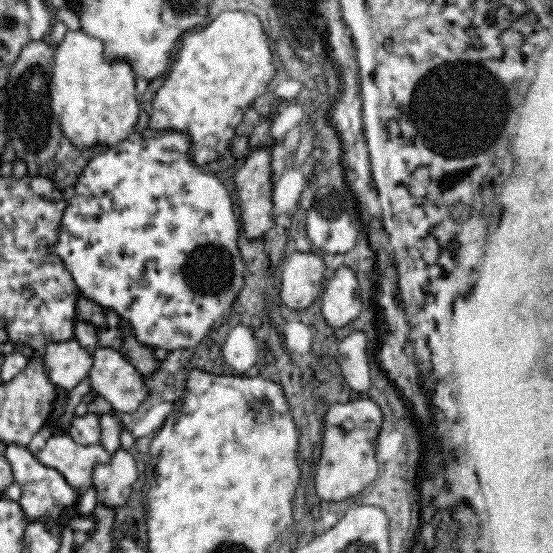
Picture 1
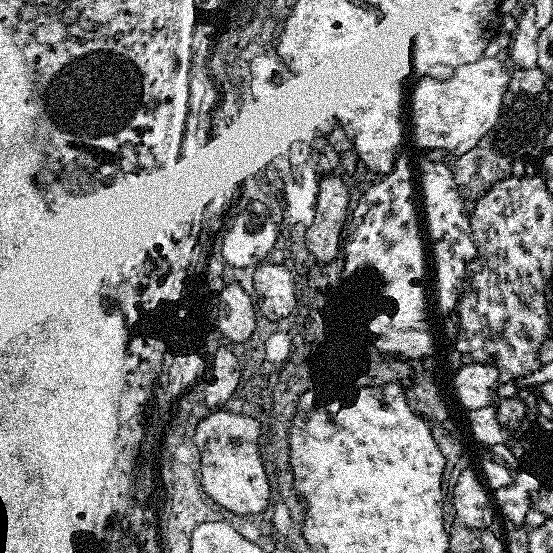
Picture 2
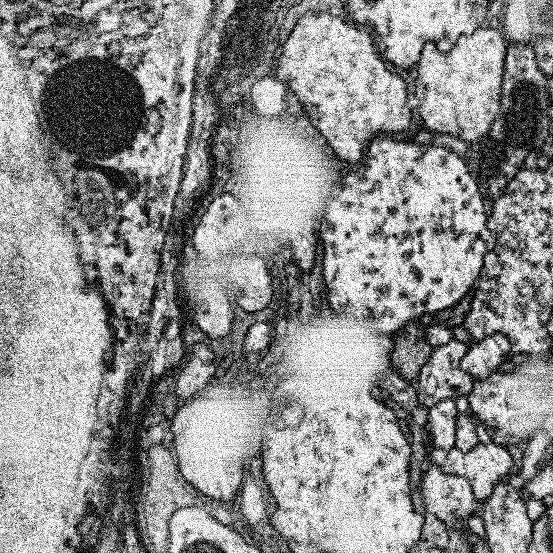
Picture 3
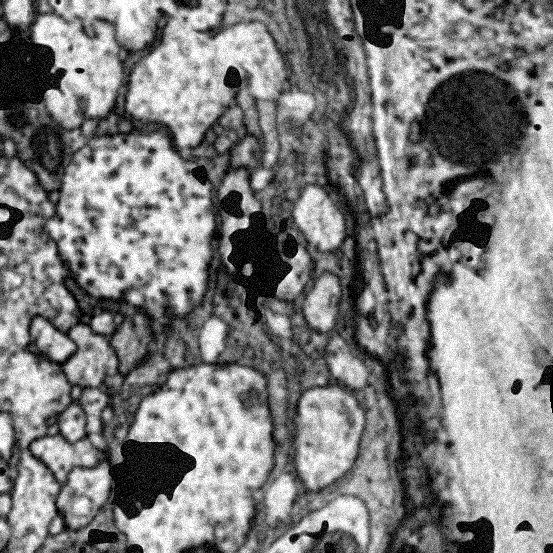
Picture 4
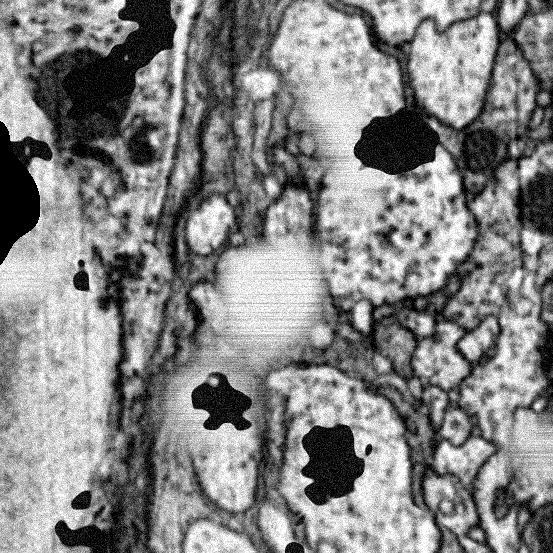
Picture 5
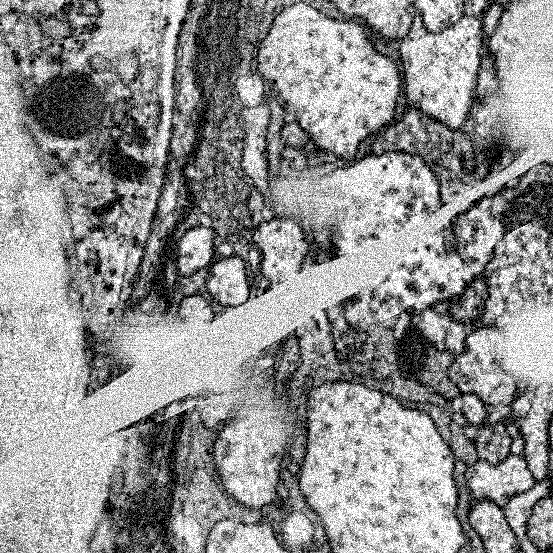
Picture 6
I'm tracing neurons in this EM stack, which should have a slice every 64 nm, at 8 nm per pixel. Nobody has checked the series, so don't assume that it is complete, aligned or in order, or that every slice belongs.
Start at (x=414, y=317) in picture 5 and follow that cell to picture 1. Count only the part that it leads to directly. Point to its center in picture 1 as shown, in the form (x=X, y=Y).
(x=112, y=338)

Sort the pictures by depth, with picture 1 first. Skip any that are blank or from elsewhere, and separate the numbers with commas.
1, 2, 3, 4, 5, 6

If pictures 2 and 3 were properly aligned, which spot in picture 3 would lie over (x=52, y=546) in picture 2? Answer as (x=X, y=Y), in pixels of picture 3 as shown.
(x=26, y=531)

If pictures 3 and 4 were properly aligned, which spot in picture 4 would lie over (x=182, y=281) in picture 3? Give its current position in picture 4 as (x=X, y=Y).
(x=356, y=269)

